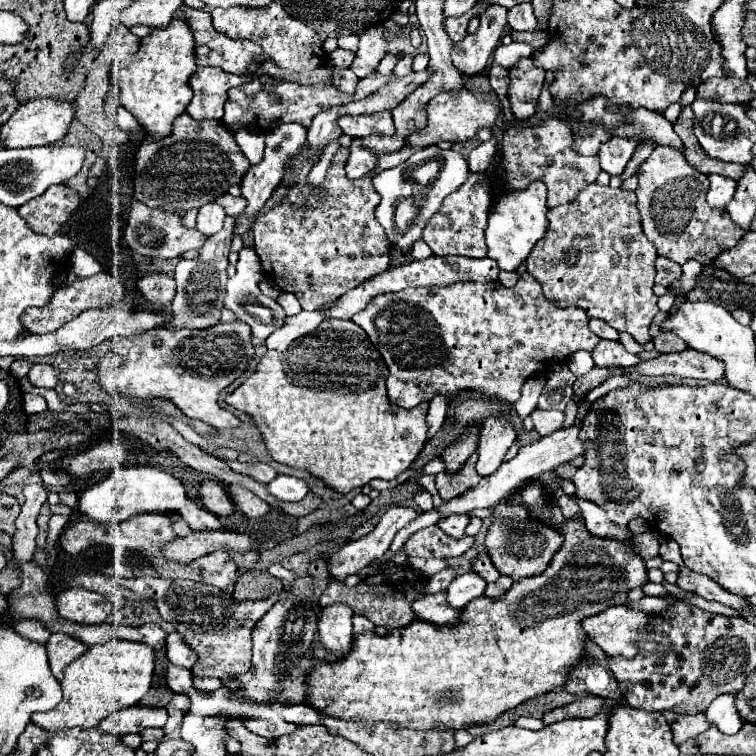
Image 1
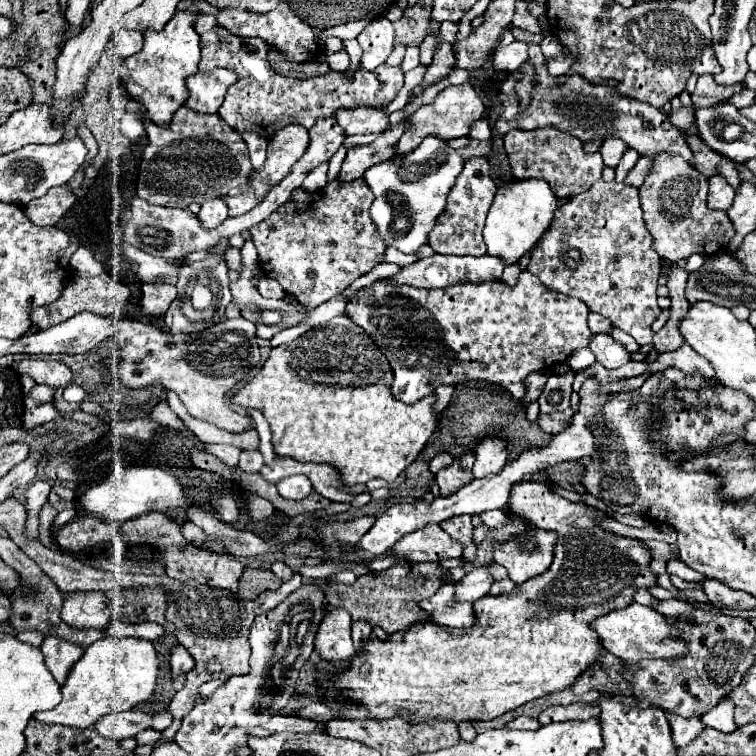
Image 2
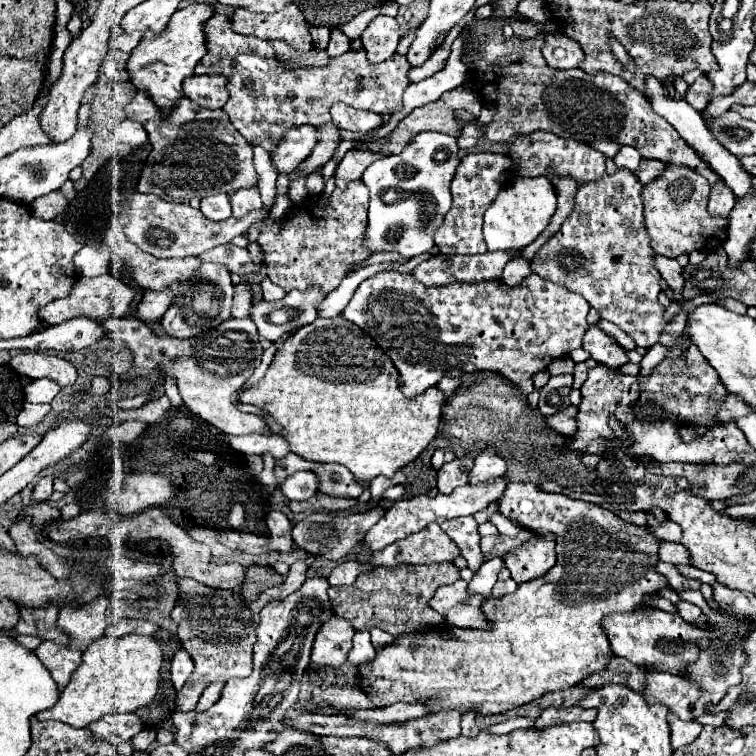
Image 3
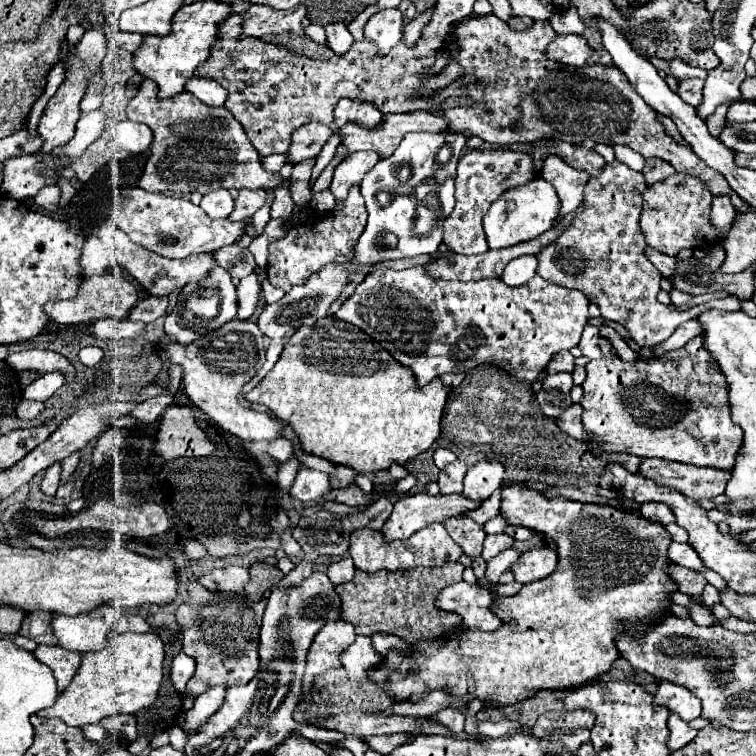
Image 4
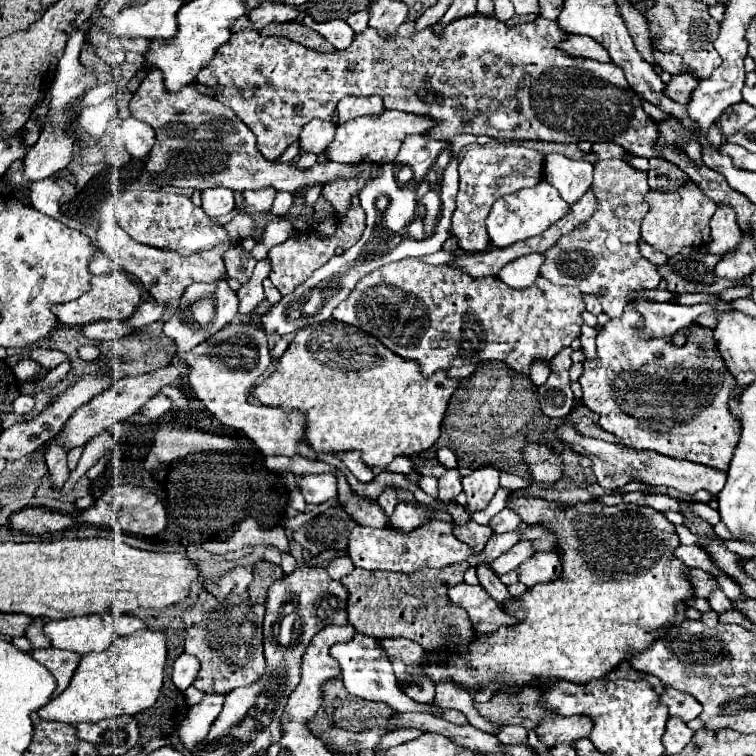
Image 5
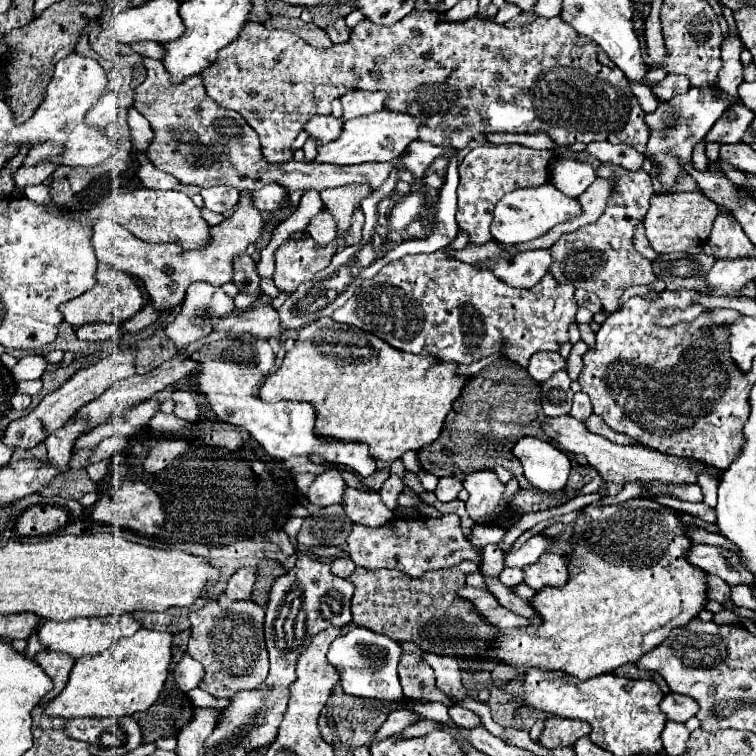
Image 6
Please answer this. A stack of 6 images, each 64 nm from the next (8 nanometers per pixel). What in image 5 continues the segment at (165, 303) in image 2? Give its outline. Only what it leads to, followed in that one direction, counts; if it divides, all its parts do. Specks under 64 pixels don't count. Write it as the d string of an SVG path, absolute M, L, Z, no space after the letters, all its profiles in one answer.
M148 300L148 302L142 302L126 322L132 328L142 328L142 326L148 326L148 324L160 320L164 310L166 310L166 304L156 304L156 300Z

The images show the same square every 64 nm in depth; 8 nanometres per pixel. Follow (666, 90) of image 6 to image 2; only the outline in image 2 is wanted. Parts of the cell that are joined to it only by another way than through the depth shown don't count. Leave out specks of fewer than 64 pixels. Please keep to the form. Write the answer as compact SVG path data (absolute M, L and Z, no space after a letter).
M698 76L698 86L696 86L696 92L692 94L692 102L694 106L712 106L718 102L730 100L738 92L742 92L742 84L724 86L724 84L718 84L714 76Z

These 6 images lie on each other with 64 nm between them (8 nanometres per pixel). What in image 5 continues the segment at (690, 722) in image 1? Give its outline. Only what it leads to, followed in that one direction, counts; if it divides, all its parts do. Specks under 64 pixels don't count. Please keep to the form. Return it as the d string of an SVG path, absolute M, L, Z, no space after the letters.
M676 716L670 718L666 722L666 734L662 738L666 754L678 754L690 742L692 736L694 736L694 730L690 730L684 720L680 720Z

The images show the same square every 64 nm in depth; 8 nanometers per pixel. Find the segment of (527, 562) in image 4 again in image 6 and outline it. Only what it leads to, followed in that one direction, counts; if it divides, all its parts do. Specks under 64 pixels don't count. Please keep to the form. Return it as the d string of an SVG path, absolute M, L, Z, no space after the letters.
M546 554L540 556L536 564L530 564L524 568L524 584L528 584L532 590L544 588L544 586L562 586L568 580L568 568L564 556L558 554Z

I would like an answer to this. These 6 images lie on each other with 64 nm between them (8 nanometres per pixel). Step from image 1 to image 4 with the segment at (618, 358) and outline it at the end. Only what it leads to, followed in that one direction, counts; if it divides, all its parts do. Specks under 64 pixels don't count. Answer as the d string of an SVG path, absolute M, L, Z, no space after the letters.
M586 326L584 328L584 334L582 334L582 340L580 340L580 350L584 356L592 358L592 360L598 360L602 358L602 350L600 350L600 330L596 326Z

